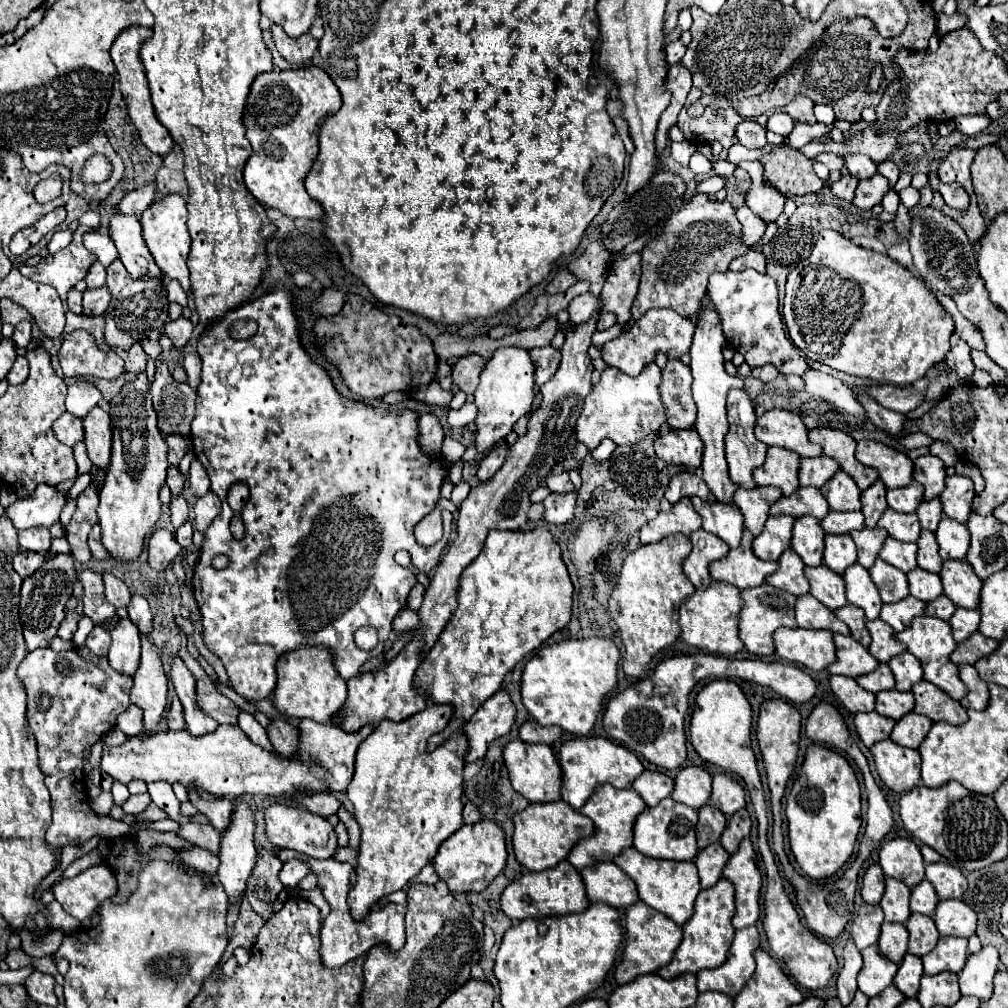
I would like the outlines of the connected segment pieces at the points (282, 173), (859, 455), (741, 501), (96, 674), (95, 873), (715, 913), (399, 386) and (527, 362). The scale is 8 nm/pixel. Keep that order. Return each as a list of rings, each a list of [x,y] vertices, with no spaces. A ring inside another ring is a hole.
[[[308,65],[258,75],[250,87],[244,111],[246,137],[254,149],[244,167],[244,183],[260,205],[278,209],[290,219],[324,219],[324,209],[306,193],[304,179],[318,157],[320,125],[326,117],[338,113],[340,107],[340,91],[320,67]]]
[[[860,441],[856,449],[856,459],[862,465],[874,467],[888,489],[908,487],[914,481],[914,463],[908,459],[908,455],[892,447],[886,447],[884,443]]]
[[[756,487],[756,489],[740,489],[736,493],[736,505],[744,515],[744,525],[758,537],[764,529],[764,523],[770,517],[770,507],[782,497],[778,487]]]
[[[50,647],[36,649],[20,663],[18,677],[28,693],[26,719],[38,741],[40,769],[52,795],[52,825],[46,831],[46,843],[52,847],[66,847],[84,843],[94,835],[106,841],[128,837],[130,825],[110,816],[96,815],[90,809],[88,793],[84,791],[86,783],[82,779],[86,777],[84,751],[114,729],[118,715],[128,709],[132,677],[114,671],[106,657],[98,657],[86,647],[62,653]]]
[[[94,865],[88,867],[86,871],[82,871],[80,875],[72,877],[72,879],[62,879],[60,883],[56,883],[52,887],[52,893],[56,897],[56,901],[64,907],[66,913],[70,913],[72,917],[76,917],[78,921],[84,921],[86,917],[90,917],[94,913],[94,909],[104,901],[110,899],[114,893],[118,891],[118,883],[116,877],[112,875],[108,865]]]
[[[724,877],[714,887],[700,891],[700,895],[694,903],[694,915],[682,927],[684,939],[682,939],[680,947],[676,949],[672,963],[658,971],[660,977],[674,979],[684,973],[698,973],[700,969],[714,969],[724,963],[724,959],[728,957],[728,951],[732,947],[732,939],[734,939],[734,927],[732,927],[732,917],[736,911],[734,895],[736,895],[736,891],[734,891],[732,883],[728,883],[728,879],[724,879]]]
[[[348,295],[344,309],[314,325],[318,345],[324,355],[338,365],[344,383],[360,397],[384,397],[392,391],[406,391],[428,385],[436,379],[438,357],[432,341],[418,327],[404,323],[400,317],[384,313],[360,295]]]
[[[500,347],[494,351],[492,359],[486,363],[484,371],[480,373],[480,385],[474,391],[474,403],[478,405],[478,417],[476,417],[476,449],[478,453],[484,453],[486,449],[490,449],[496,441],[500,441],[504,435],[508,435],[514,427],[514,423],[522,417],[528,415],[534,403],[534,371],[536,365],[532,361],[532,355],[528,349],[520,349],[520,347]]]

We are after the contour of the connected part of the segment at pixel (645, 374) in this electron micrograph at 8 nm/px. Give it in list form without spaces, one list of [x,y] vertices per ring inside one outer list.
[[[656,363],[646,365],[638,377],[628,377],[620,369],[604,369],[600,383],[584,399],[582,415],[576,421],[576,439],[590,451],[600,445],[602,439],[610,439],[616,445],[634,445],[650,433],[658,433],[666,425],[666,411],[660,399],[662,371]]]

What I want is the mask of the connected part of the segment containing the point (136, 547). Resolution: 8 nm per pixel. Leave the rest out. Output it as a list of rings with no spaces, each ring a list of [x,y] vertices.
[[[142,371],[134,381],[122,385],[120,393],[108,403],[112,423],[112,455],[106,479],[100,489],[98,517],[102,543],[116,559],[136,559],[142,553],[142,541],[160,519],[160,489],[166,483],[168,445],[158,429],[158,415],[152,407],[150,381]]]

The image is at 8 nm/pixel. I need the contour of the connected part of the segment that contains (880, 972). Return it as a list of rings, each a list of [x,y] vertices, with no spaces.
[[[878,945],[866,947],[862,951],[862,957],[864,957],[864,967],[858,973],[858,989],[868,997],[876,997],[880,991],[892,985],[898,965],[892,963],[888,957],[884,957],[878,951]]]

